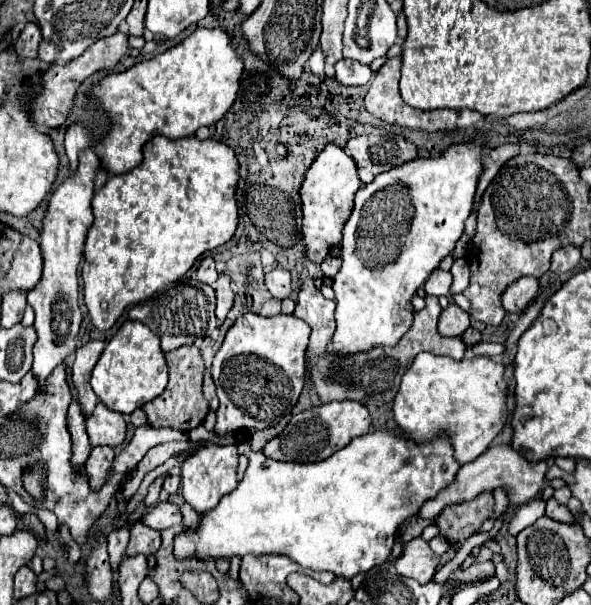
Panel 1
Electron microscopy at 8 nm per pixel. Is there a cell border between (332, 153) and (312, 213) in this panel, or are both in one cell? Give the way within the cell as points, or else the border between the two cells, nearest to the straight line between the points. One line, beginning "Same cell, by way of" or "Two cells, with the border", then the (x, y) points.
Same cell, by way of (313, 207)

